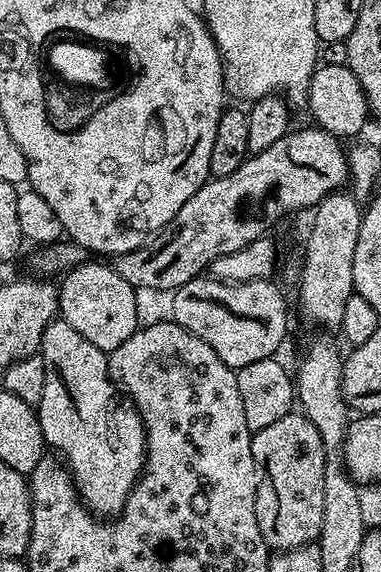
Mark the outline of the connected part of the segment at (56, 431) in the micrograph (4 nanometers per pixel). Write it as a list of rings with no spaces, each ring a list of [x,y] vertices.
[[[56,317],[48,329],[44,329],[40,354],[46,380],[44,397],[40,397],[36,410],[47,448],[64,460],[66,470],[74,477],[78,498],[91,513],[99,517],[117,517],[122,514],[130,490],[146,466],[146,430],[140,413],[133,403],[123,401],[116,394],[114,382],[110,379],[107,352],[96,349],[92,341],[80,337],[80,333],[76,333],[68,321]]]

